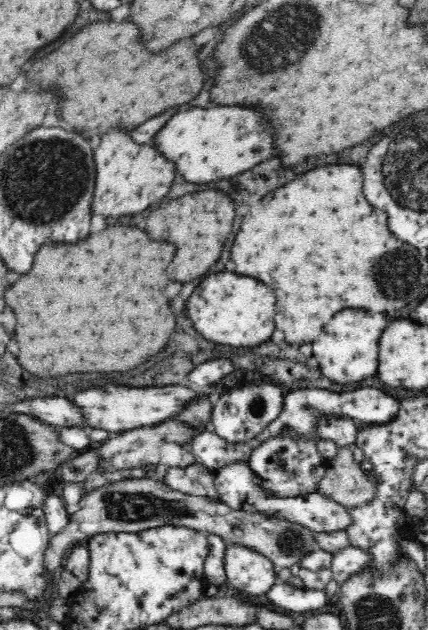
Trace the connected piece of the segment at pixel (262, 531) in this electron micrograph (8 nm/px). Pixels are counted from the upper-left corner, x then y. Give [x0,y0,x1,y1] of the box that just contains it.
[42,478,316,575]

